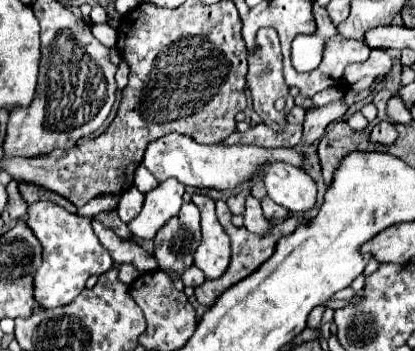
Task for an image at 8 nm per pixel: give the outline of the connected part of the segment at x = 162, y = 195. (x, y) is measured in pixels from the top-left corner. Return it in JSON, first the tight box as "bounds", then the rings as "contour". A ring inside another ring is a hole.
{"bounds":[129,180,185,240],"contour":[[[165,180],[157,188],[145,194],[145,204],[141,214],[129,222],[129,230],[133,236],[141,240],[153,240],[157,230],[177,216],[181,208],[181,196],[185,186],[179,180]]]}

